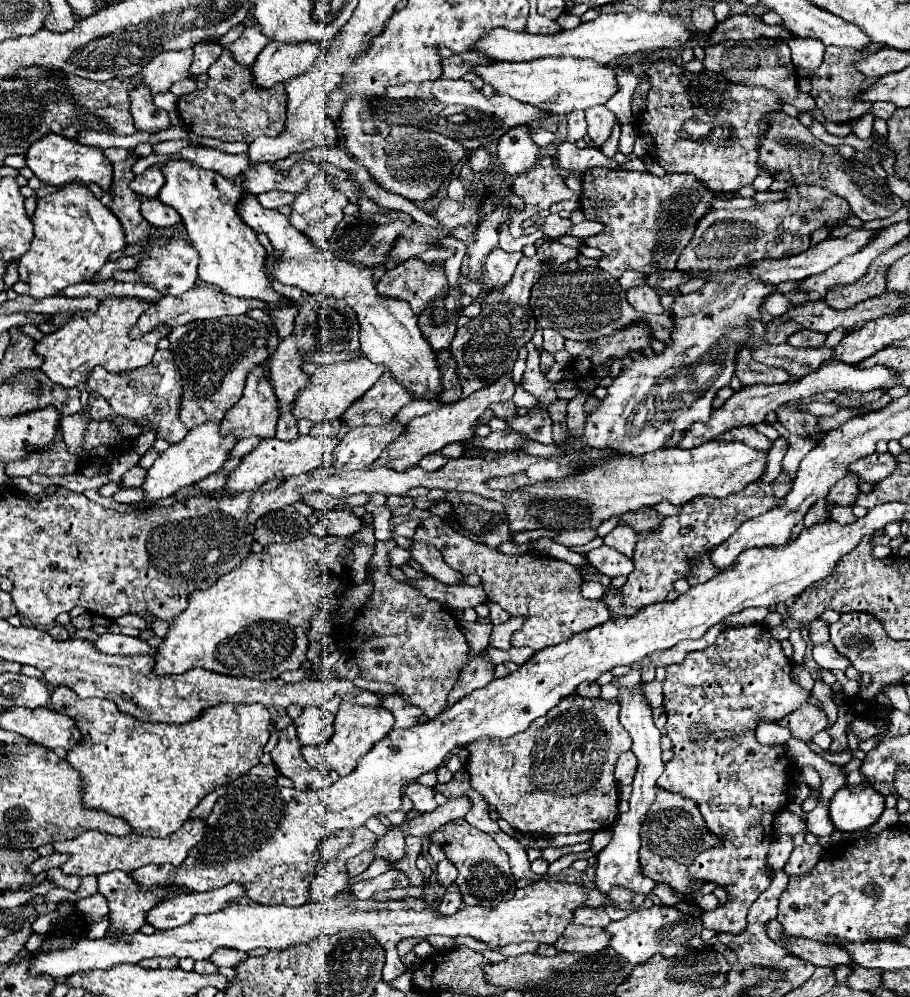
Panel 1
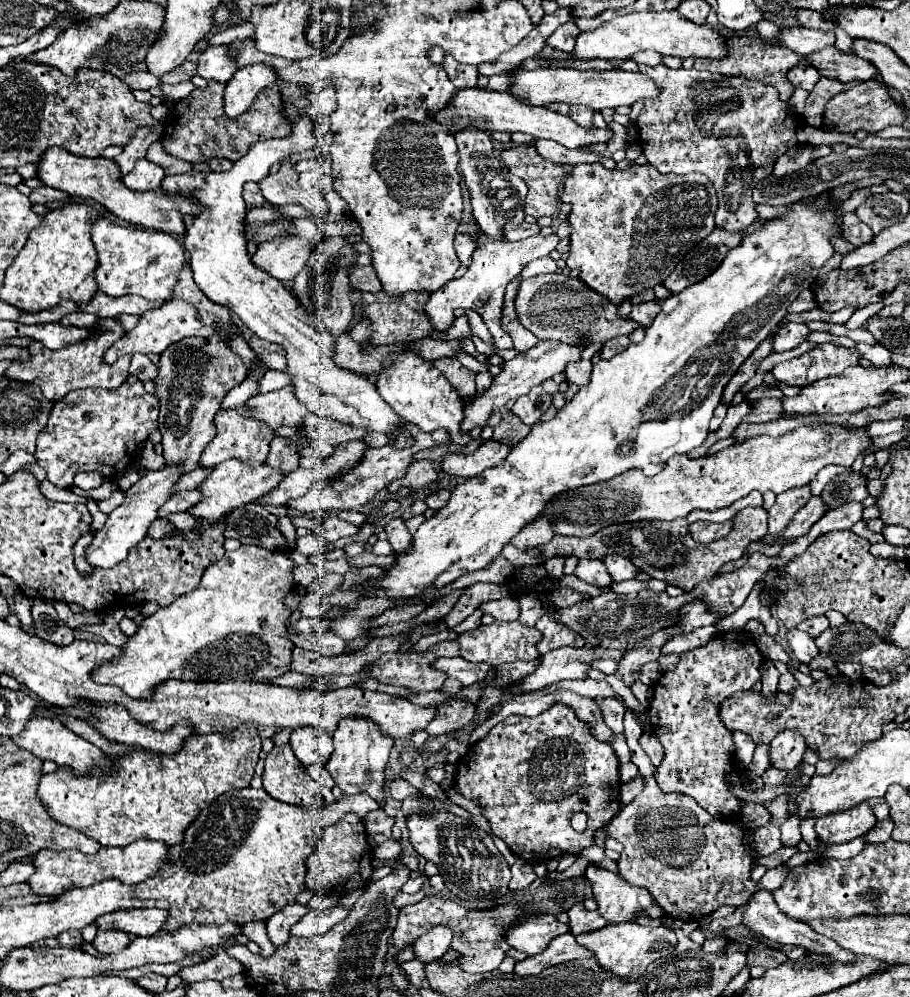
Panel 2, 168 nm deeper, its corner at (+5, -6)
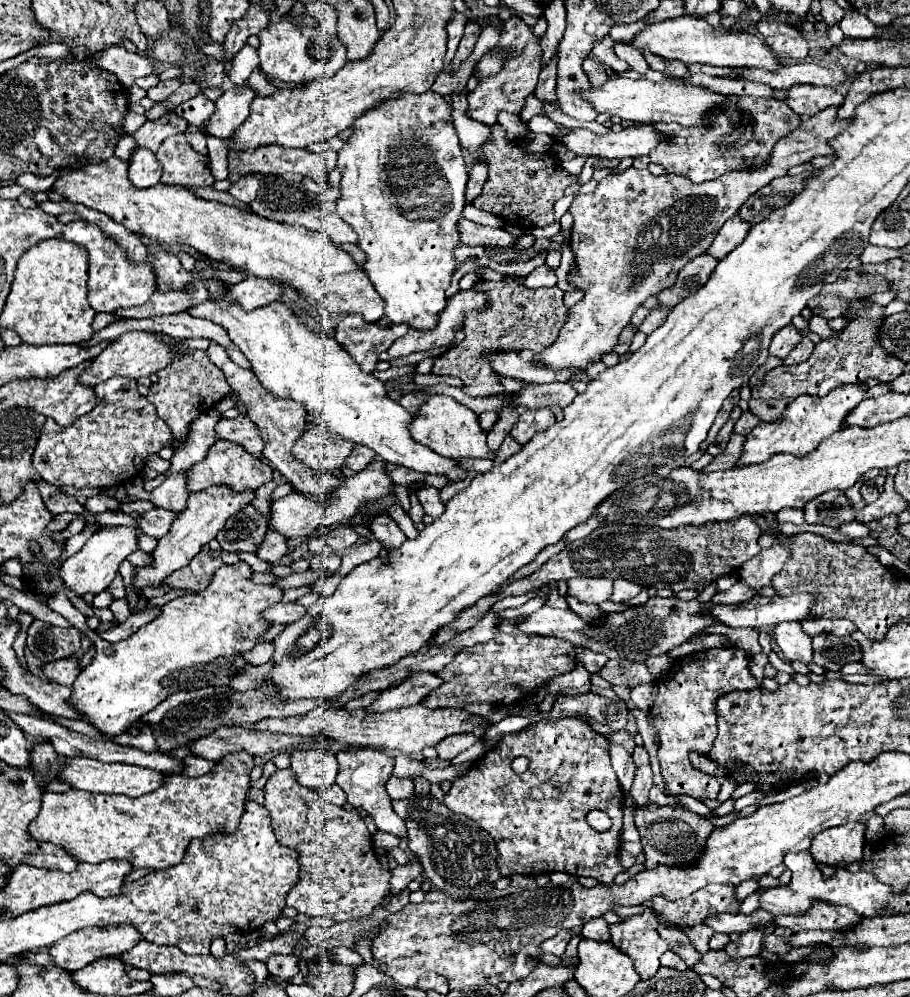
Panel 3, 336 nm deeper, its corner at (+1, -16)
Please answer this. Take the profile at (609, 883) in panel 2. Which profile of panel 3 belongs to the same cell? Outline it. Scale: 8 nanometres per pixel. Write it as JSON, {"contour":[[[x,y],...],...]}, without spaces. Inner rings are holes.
{"contour":[[[652,908],[642,914],[622,918],[618,924],[610,924],[612,944],[624,950],[636,966],[636,972],[646,980],[660,968],[660,956],[668,950],[668,944],[656,932],[658,920]]]}

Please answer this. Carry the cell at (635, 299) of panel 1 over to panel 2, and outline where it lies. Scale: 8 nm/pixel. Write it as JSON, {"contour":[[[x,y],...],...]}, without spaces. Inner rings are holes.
{"contour":[[[658,300],[642,302],[642,304],[634,304],[634,306],[632,306],[632,314],[630,314],[630,318],[646,328],[646,326],[650,326],[650,322],[656,318],[658,310],[660,310],[660,302],[658,302]]]}

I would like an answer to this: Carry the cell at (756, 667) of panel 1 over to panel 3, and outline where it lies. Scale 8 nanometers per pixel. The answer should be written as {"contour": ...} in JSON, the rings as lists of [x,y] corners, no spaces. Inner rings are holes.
{"contour":[[[710,648],[704,652],[684,656],[666,674],[658,678],[658,696],[650,710],[650,720],[660,738],[658,760],[662,768],[662,778],[666,782],[666,790],[672,796],[688,794],[696,800],[710,800],[718,796],[722,782],[702,772],[700,768],[694,768],[690,762],[690,752],[698,752],[700,756],[708,758],[716,740],[718,696],[724,696],[734,690],[758,688],[756,678],[748,670],[748,662],[750,656],[742,648]]]}

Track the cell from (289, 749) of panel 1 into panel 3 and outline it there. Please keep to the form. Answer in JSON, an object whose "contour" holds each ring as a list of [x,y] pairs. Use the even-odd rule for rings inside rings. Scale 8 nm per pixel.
{"contour":[[[290,768],[276,770],[264,786],[264,806],[270,812],[278,842],[300,852],[302,880],[288,892],[286,904],[308,916],[328,916],[336,922],[364,918],[390,892],[390,872],[378,862],[362,816],[326,802],[320,792],[298,784]]]}

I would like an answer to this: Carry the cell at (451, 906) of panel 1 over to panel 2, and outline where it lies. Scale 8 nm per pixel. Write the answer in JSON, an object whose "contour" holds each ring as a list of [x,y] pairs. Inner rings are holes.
{"contour":[[[446,926],[430,928],[424,936],[420,936],[414,942],[416,960],[420,960],[422,964],[440,962],[440,958],[450,950],[450,936],[452,936],[452,932]]]}

